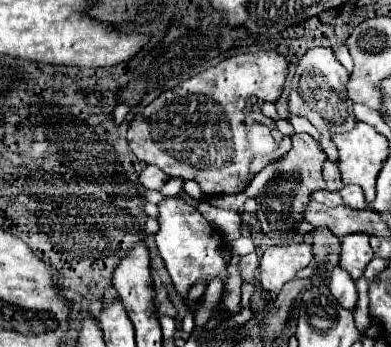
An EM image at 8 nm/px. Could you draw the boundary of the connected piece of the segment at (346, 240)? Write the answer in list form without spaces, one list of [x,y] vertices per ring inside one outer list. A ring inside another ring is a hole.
[[[346,235],[342,237],[342,253],[340,253],[340,267],[348,271],[348,275],[358,281],[368,263],[374,259],[372,247],[368,243],[368,235]]]

